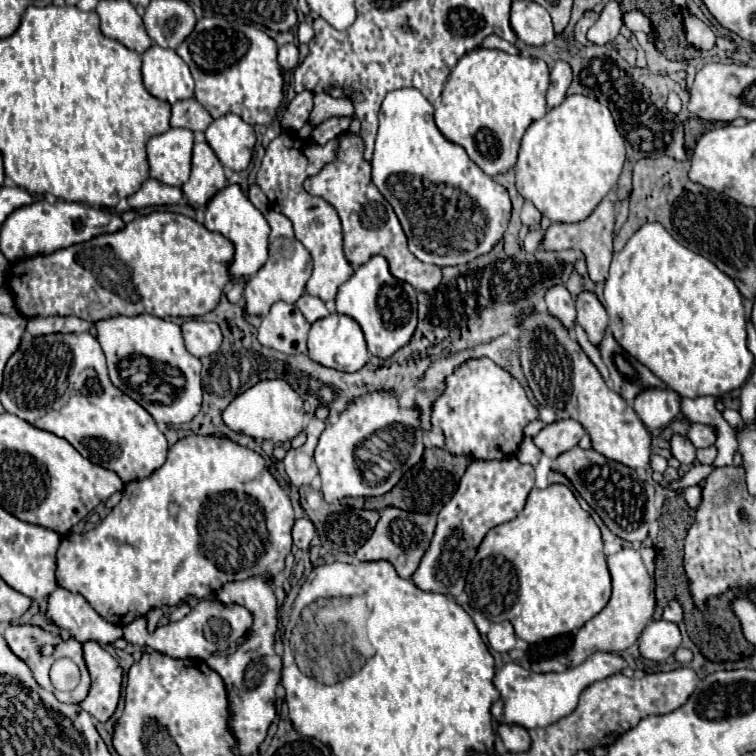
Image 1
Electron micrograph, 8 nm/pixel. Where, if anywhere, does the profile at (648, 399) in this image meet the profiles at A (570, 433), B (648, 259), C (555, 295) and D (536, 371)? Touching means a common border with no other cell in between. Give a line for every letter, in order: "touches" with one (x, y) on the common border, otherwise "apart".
A: apart
B: touches (675, 391)
C: apart
D: touches (641, 419)

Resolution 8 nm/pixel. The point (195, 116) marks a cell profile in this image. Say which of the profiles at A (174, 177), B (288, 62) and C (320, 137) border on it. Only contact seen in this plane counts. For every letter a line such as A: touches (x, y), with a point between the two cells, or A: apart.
A: touches (185, 128)
B: apart
C: apart

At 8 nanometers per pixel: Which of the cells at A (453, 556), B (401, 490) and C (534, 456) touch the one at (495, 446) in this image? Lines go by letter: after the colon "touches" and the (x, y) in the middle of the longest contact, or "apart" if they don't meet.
A: touches (492, 459)
B: touches (457, 454)
C: touches (519, 445)

